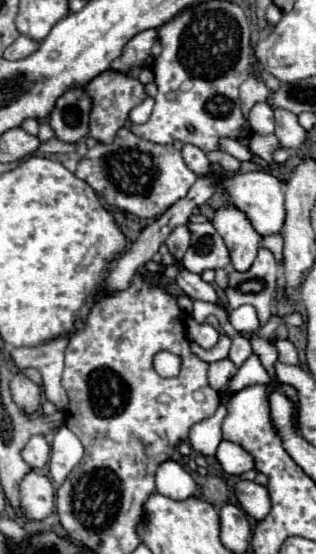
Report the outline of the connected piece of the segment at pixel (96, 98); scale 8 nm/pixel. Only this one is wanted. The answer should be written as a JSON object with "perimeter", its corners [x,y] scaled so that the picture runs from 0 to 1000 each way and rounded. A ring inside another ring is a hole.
{"perimeter":[[[329,126],[323,134],[310,134],[297,144],[285,144],[266,159],[266,166],[285,173],[291,181],[291,199],[285,199],[285,238],[278,245],[304,256],[323,260],[348,260],[367,245],[367,238],[399,227],[405,220],[405,206],[424,191],[449,188],[462,181],[462,162],[456,152],[437,141],[418,141],[392,130],[373,126]]]}

